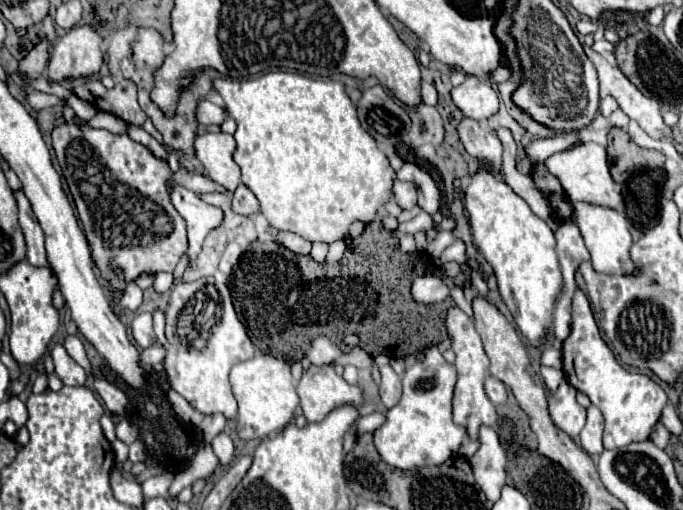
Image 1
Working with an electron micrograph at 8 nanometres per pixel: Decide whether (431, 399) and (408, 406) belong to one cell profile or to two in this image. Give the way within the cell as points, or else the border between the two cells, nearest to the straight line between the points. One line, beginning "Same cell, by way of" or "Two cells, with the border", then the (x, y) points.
Same cell, by way of (419, 400)

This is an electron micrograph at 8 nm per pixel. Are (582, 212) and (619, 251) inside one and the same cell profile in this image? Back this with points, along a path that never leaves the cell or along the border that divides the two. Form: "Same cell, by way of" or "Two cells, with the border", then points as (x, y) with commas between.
Same cell, by way of (599, 227)

